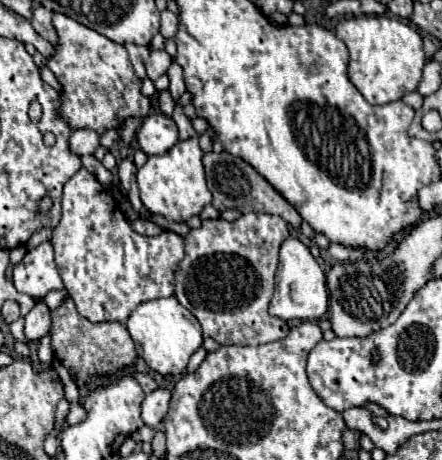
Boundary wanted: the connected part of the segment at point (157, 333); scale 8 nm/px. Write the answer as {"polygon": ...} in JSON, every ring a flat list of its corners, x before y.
{"polygon":[[174,296,170,298,158,298,142,302,128,318,126,322,128,332,136,344,138,356,158,374,176,376,182,374,188,366,190,356,200,348,202,344,202,330,192,312,182,308]]}

